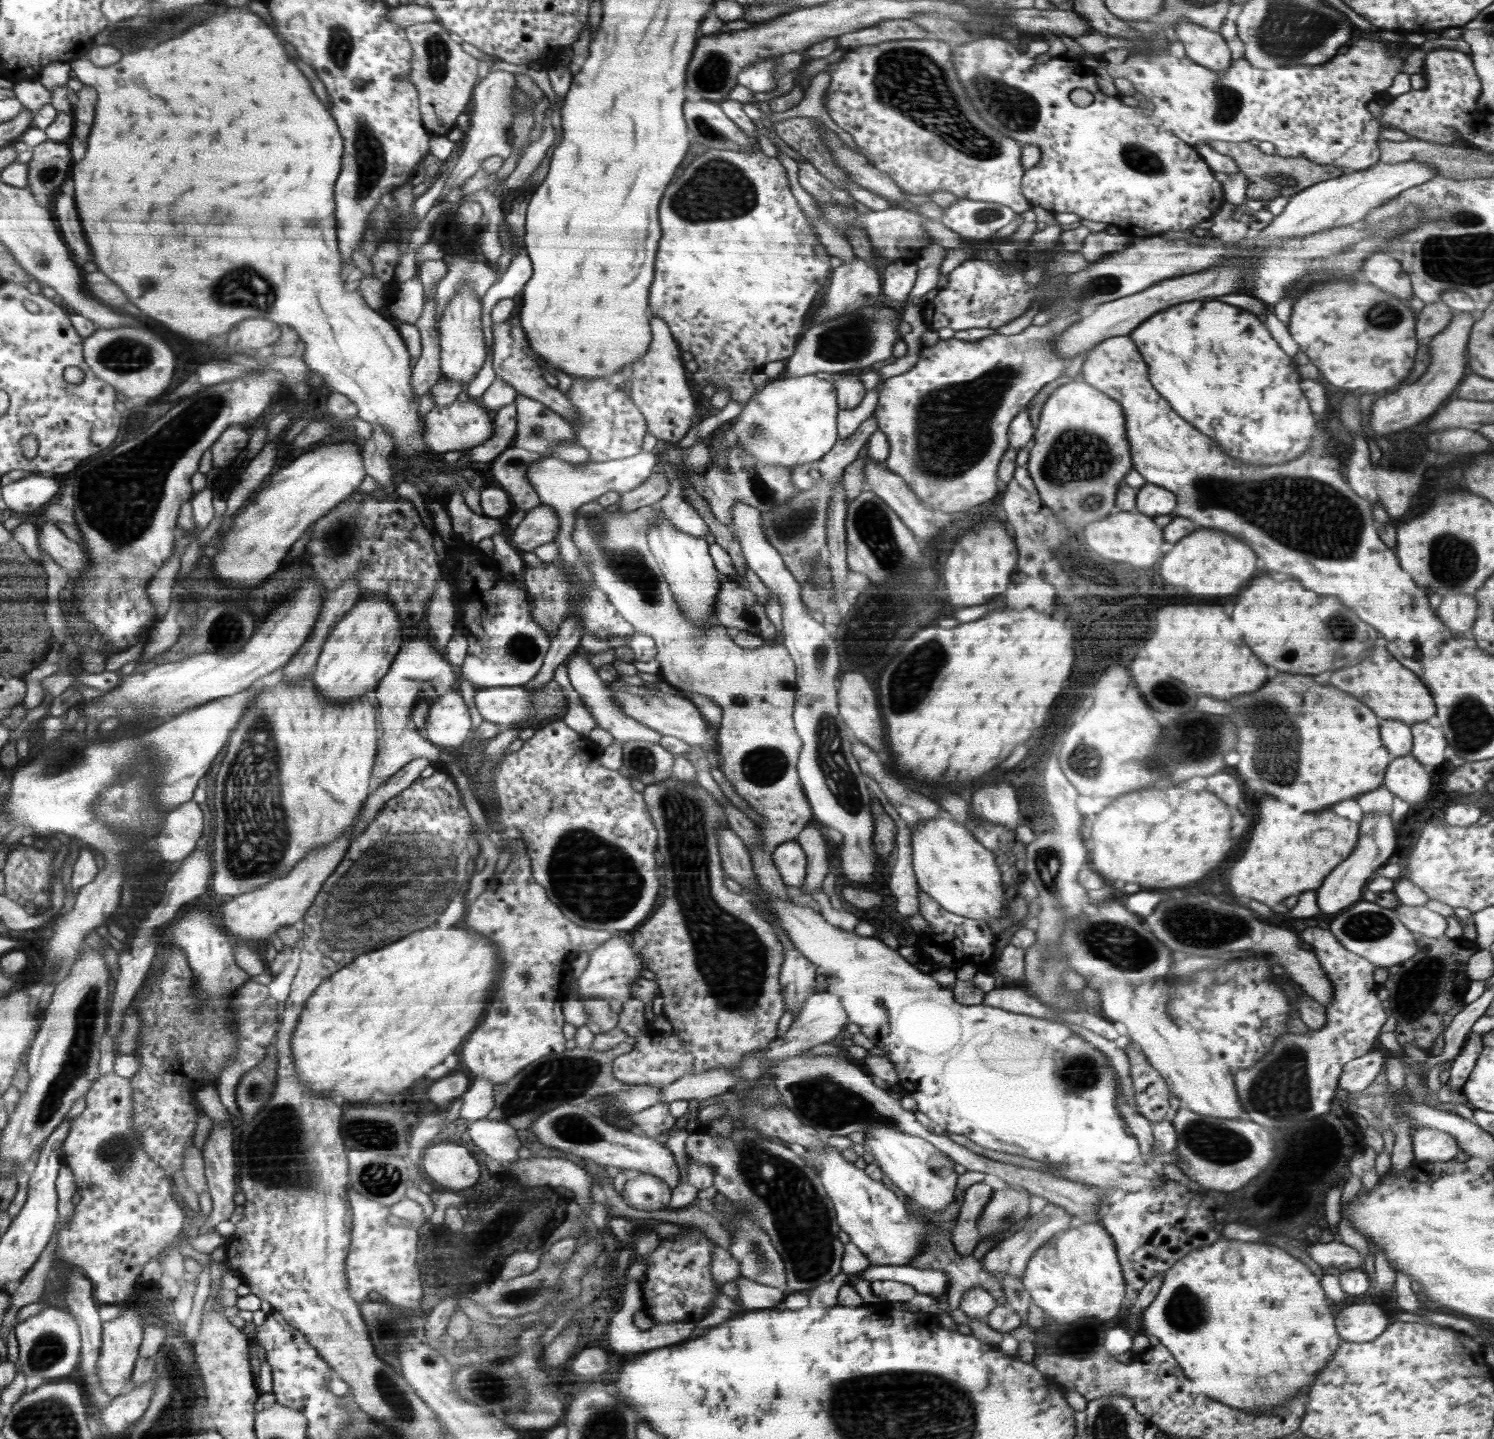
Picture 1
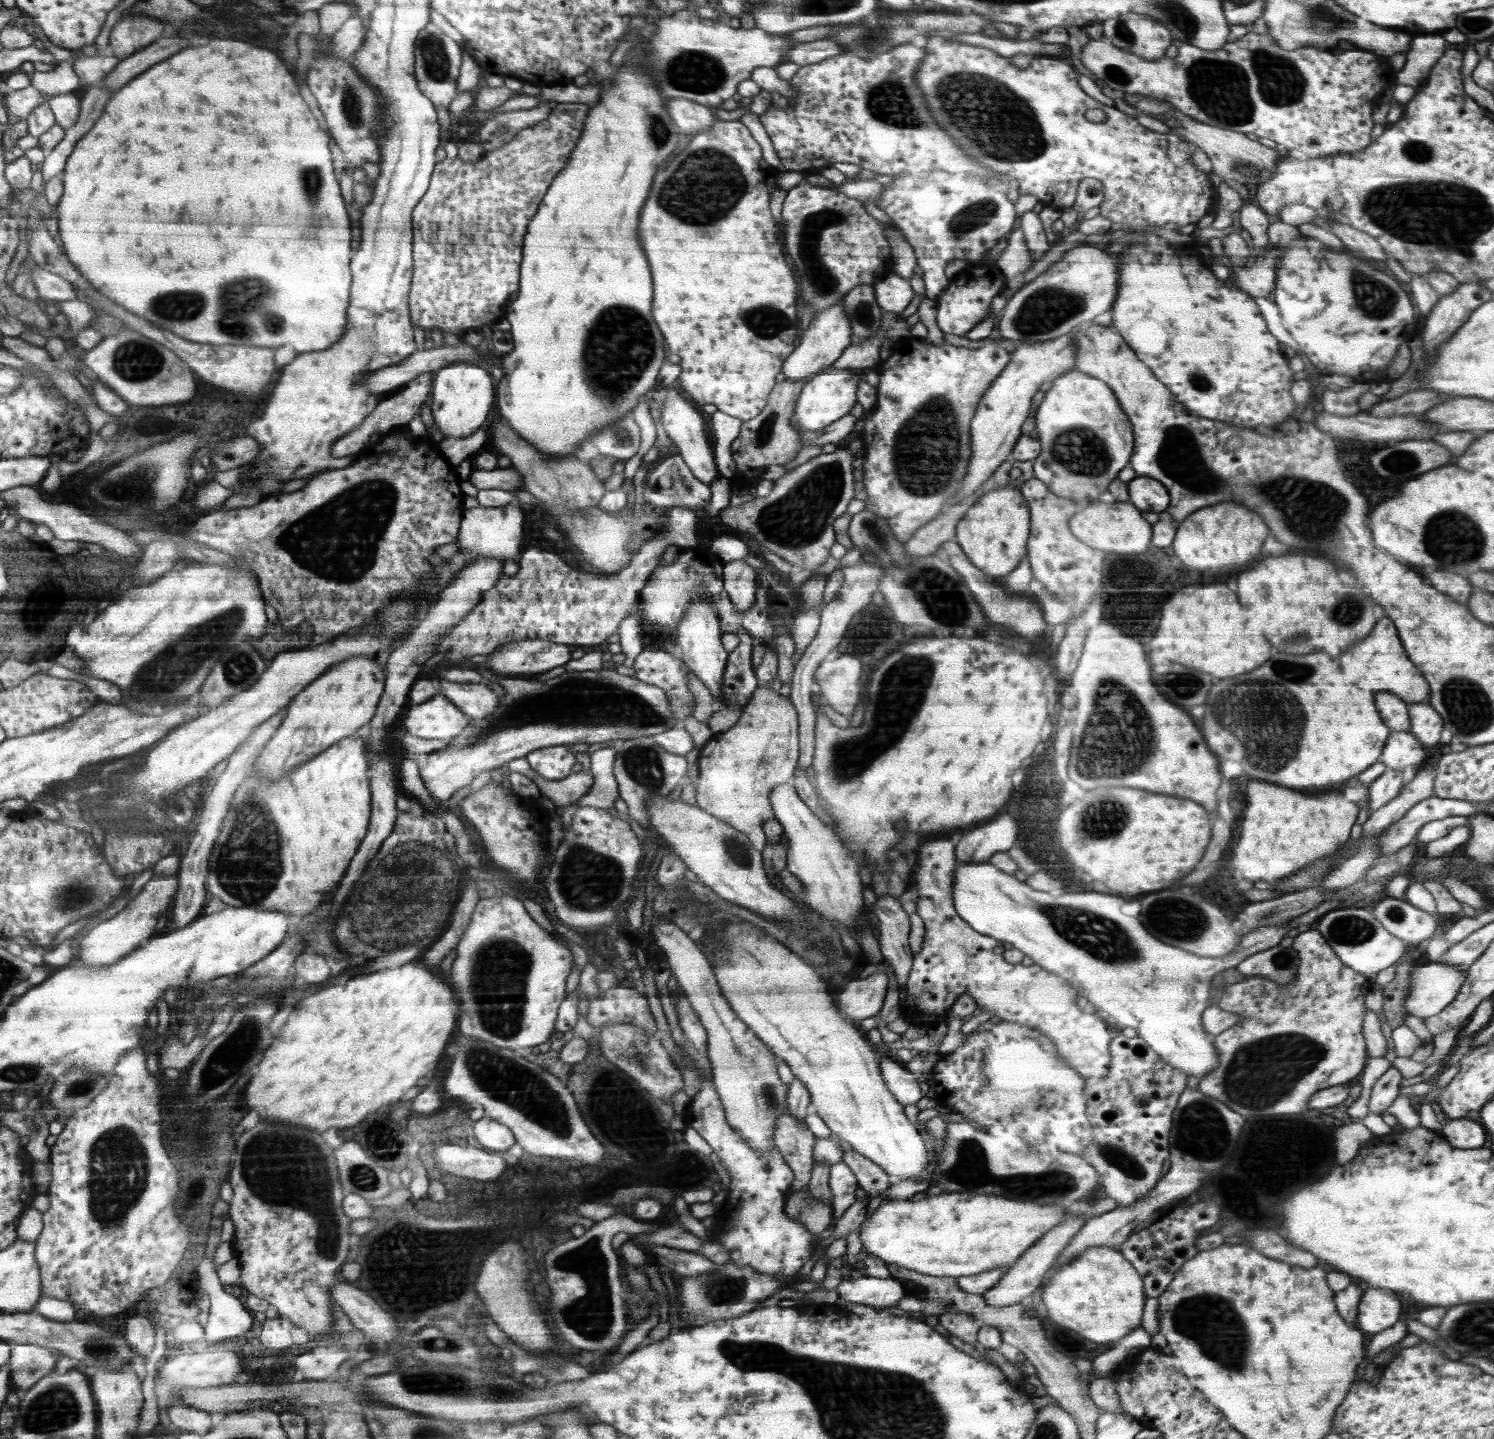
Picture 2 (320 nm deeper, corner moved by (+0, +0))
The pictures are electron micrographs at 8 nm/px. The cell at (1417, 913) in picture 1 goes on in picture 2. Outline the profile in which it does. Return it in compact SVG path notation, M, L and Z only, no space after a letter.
M1384 898L1373 913L1384 928L1412 946L1430 940L1438 925L1434 915L1397 898Z

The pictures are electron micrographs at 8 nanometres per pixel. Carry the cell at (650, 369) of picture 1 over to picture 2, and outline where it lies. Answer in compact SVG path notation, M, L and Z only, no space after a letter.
M658 385L661 389L664 389L667 394L665 394L665 401L661 406L661 423L663 424L663 429L666 430L669 438L673 441L676 448L676 452L683 457L683 460L691 468L691 472L698 477L700 481L704 484L711 486L713 480L718 476L717 468L715 466L715 456L713 449L708 445L708 439L706 439L706 431L704 431L704 420L700 412L696 411L690 402L686 401L685 396L682 397L679 391L675 389L668 389L669 386Z

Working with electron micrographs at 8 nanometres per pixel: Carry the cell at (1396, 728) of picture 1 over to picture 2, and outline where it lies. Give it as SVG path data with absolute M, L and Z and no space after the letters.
M1390 692L1376 694L1376 708L1380 720L1393 732L1409 732L1410 716L1408 705Z

